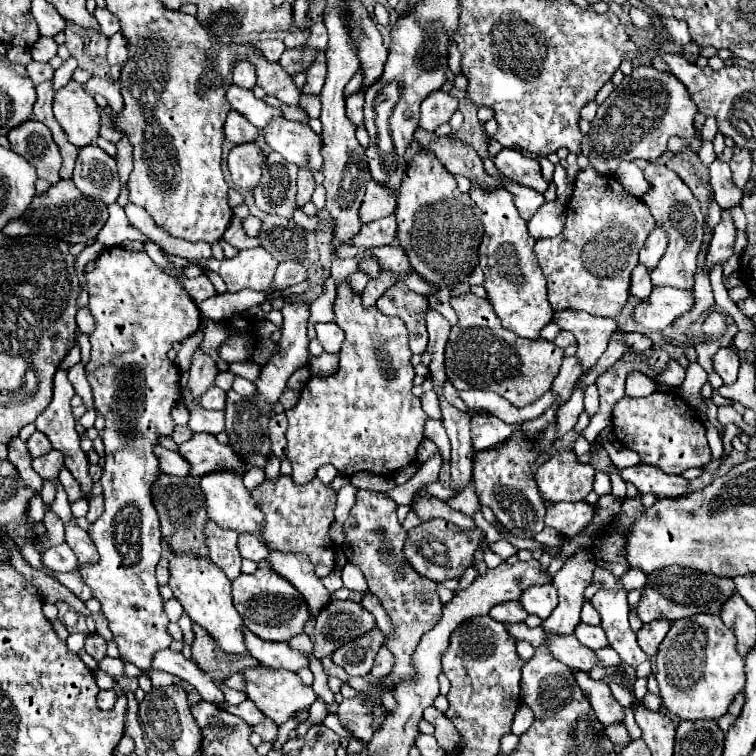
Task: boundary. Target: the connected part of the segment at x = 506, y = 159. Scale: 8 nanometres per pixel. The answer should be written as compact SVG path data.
M504 148L494 158L496 168L510 180L520 182L522 186L528 186L532 190L538 190L540 194L546 192L548 182L540 174L540 164L536 160L528 160L522 154L518 154L512 148Z

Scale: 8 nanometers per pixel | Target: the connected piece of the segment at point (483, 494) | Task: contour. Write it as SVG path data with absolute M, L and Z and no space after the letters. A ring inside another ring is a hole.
M552 422L540 438L532 438L532 442L524 442L524 432L516 430L504 446L498 446L496 450L488 452L476 452L472 458L474 470L472 480L478 494L478 500L482 506L488 506L496 518L502 522L504 528L508 528L516 538L534 538L544 528L544 512L546 506L542 502L542 496L538 492L536 480L534 480L534 466L540 456L546 456L548 450L558 440L558 422Z

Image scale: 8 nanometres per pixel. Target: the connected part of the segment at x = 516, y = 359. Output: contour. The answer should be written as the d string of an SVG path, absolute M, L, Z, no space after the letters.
M476 294L450 298L450 304L460 318L458 326L450 332L446 348L446 374L454 388L492 390L516 408L522 408L536 402L552 386L564 358L562 348L542 338L520 338L514 332L502 328L500 318L496 318L490 302L478 298Z

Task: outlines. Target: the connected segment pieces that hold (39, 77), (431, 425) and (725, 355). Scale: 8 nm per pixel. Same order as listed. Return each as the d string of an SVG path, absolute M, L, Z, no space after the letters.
M32 60L32 62L26 66L26 70L28 70L28 76L32 78L34 86L38 86L40 82L50 80L50 78L54 76L54 70L50 68L50 64L44 64L44 62L34 62L34 60Z
M428 418L426 426L424 426L424 436L428 440L432 440L440 448L442 460L448 462L448 458L450 458L450 440L448 440L448 434L444 430L444 424L440 420L436 420L436 418Z
M720 348L714 356L714 370L720 375L723 384L730 386L738 377L740 358L733 354L728 348Z

